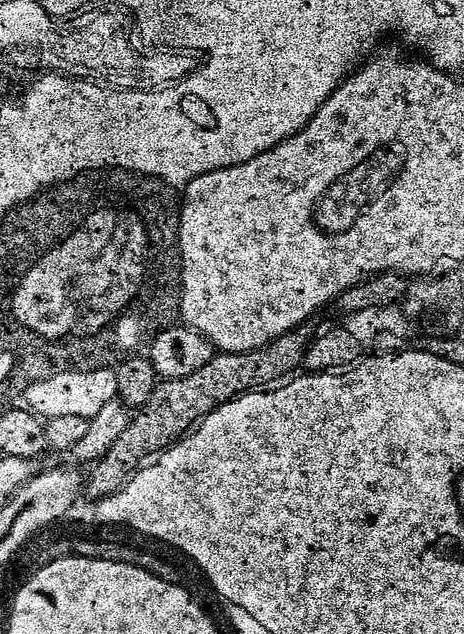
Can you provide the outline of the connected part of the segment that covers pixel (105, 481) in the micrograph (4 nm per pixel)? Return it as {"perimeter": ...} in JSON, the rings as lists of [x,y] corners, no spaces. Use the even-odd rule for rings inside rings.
{"perimeter":[[[300,329],[287,331],[285,335],[279,335],[274,341],[267,343],[265,347],[259,347],[253,351],[242,353],[225,351],[213,354],[212,359],[206,361],[206,365],[202,365],[202,369],[194,369],[194,373],[186,373],[186,377],[157,382],[150,397],[129,418],[128,424],[119,434],[118,439],[110,445],[100,459],[91,464],[92,472],[86,475],[86,495],[89,495],[89,500],[95,501],[107,495],[113,495],[118,489],[122,489],[124,483],[130,481],[130,477],[134,477],[134,473],[149,462],[150,457],[171,447],[173,443],[183,440],[201,419],[204,419],[214,409],[221,407],[226,401],[245,395],[248,391],[271,388],[287,380],[297,370],[295,367],[299,368],[303,364],[304,353],[310,346],[309,336],[304,336],[302,332],[303,330]]]}

